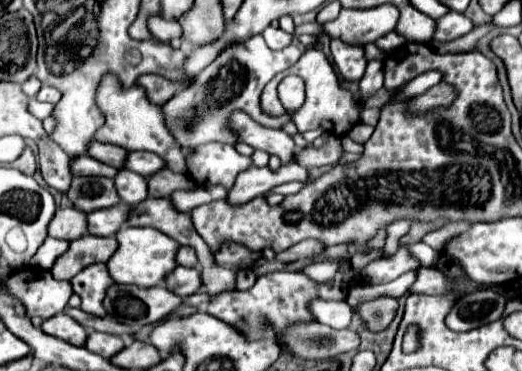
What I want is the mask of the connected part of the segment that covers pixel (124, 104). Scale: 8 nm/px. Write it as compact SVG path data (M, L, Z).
M105 75L99 85L99 91L97 91L97 105L105 113L105 125L95 135L97 141L113 143L113 145L117 145L117 143L147 143L147 145L119 145L119 147L125 147L127 151L153 151L167 161L169 169L183 171L183 151L179 149L177 141L165 127L161 107L153 105L141 87L133 85L129 89L123 89L119 85L119 79L115 79L113 75Z

